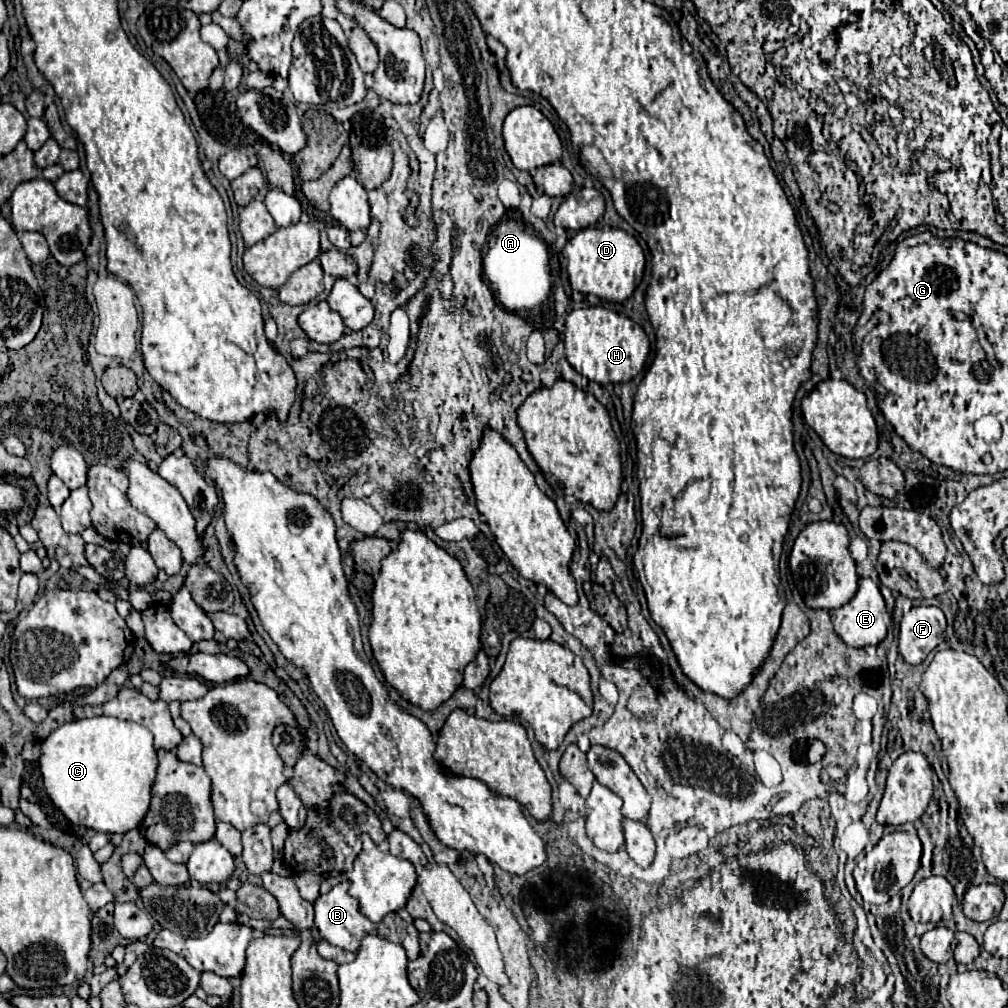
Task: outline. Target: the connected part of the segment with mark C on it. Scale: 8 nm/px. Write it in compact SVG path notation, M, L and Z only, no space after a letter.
M96 716L56 728L42 742L40 772L50 800L72 824L106 834L126 834L138 828L148 812L156 762L152 734L144 726Z

